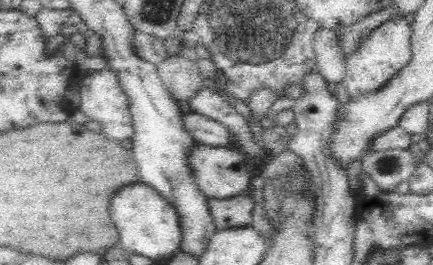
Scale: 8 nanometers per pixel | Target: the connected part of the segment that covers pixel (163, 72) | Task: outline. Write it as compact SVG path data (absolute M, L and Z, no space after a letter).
M183 55L168 56L157 65L157 70L162 83L177 101L188 100L202 88L204 78L197 62Z

